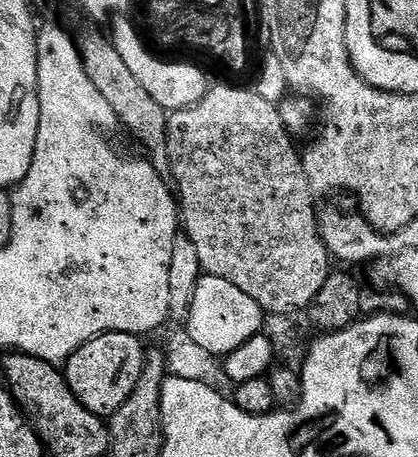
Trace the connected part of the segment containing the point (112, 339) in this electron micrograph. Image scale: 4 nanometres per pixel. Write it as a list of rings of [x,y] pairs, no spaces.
[[[103,333],[68,357],[62,372],[70,391],[74,391],[86,411],[107,419],[130,399],[130,391],[134,391],[134,383],[138,383],[138,375],[142,375],[146,356],[146,345],[140,341],[143,340],[134,333]]]

